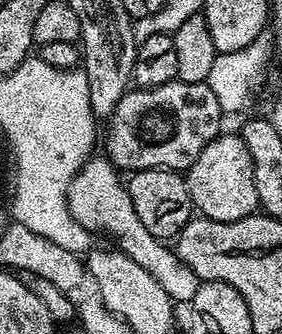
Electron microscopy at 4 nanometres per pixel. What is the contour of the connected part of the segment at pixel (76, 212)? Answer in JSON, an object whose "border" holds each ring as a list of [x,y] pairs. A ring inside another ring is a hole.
{"border":[[[91,157],[71,180],[68,187],[67,200],[71,216],[88,232],[98,236],[102,234],[112,239],[111,243],[117,251],[126,254],[148,274],[152,274],[155,281],[170,294],[175,303],[191,303],[200,281],[194,272],[176,256],[169,245],[150,234],[150,230],[147,230],[146,226],[139,221],[134,204],[130,200],[127,185],[118,175],[120,174],[116,166],[107,157]]]}

